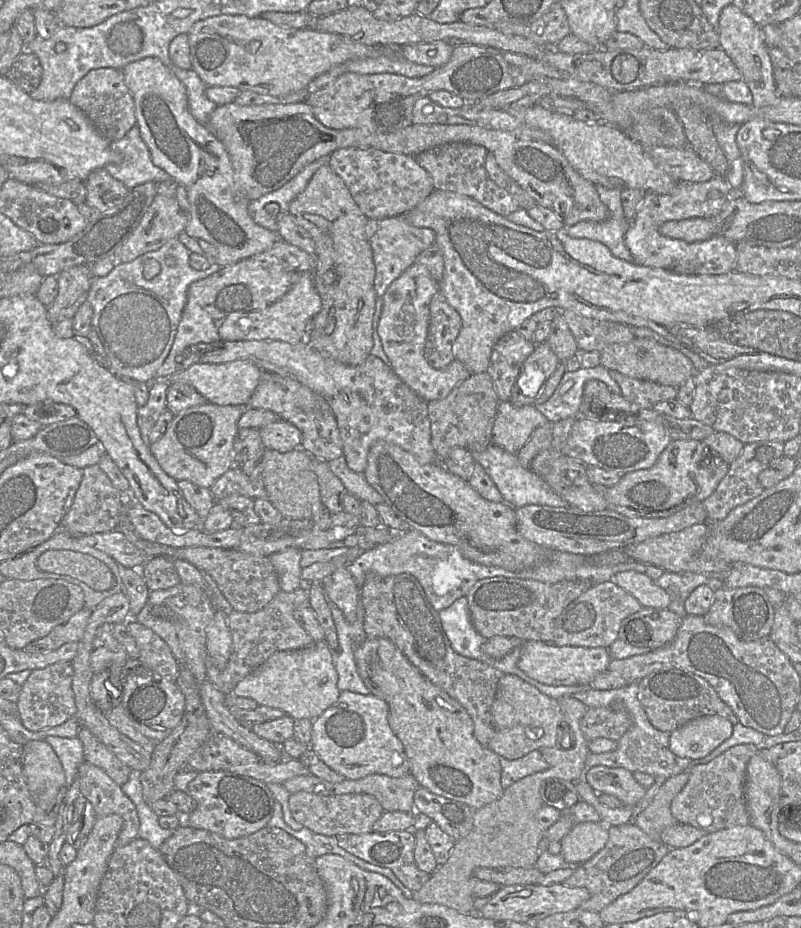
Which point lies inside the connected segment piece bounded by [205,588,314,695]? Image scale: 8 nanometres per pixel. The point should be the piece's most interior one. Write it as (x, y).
(256, 636)

